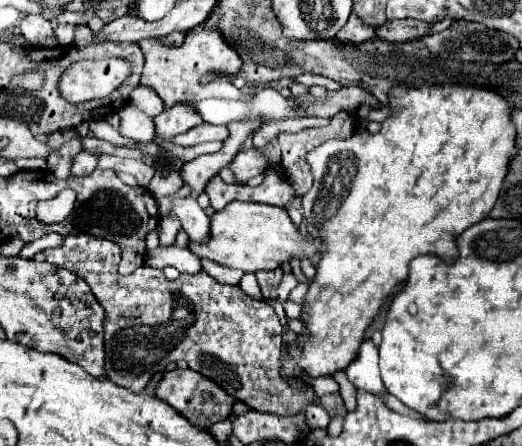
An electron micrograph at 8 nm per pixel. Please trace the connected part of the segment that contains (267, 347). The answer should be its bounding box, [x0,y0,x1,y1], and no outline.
[37,234,317,416]

